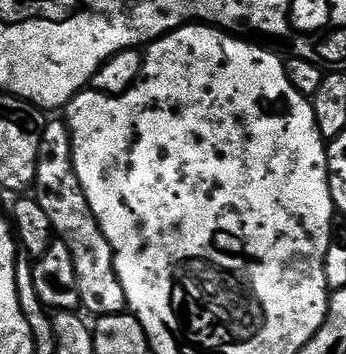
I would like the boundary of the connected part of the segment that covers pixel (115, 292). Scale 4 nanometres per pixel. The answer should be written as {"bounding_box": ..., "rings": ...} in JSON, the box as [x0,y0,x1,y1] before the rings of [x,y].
{"bounding_box":[33,121,127,318],"rings":[[[48,121],[44,125],[41,152],[37,152],[37,176],[33,196],[41,204],[41,208],[45,208],[45,213],[51,221],[52,231],[62,241],[67,242],[69,252],[73,252],[73,264],[77,268],[77,292],[80,307],[88,315],[100,318],[110,314],[124,313],[127,310],[125,288],[121,288],[121,280],[115,271],[113,248],[109,240],[105,240],[89,208],[89,200],[85,200],[81,180],[77,180],[77,172],[73,164],[71,134],[67,130],[66,121]]]}

